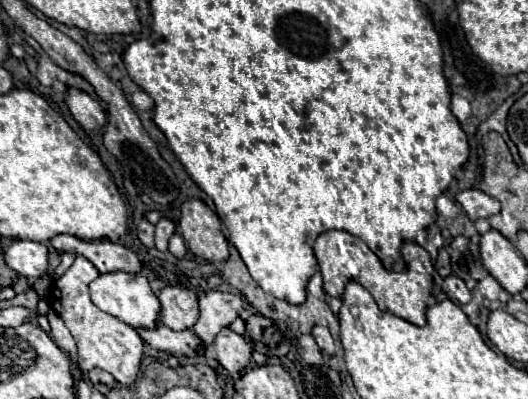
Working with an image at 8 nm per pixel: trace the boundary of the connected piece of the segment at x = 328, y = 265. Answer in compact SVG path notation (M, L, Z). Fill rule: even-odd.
M325 231L317 237L313 245L315 257L319 261L319 271L323 275L323 287L331 297L341 297L343 287L347 281L357 281L361 283L375 299L381 311L393 313L413 325L425 325L425 311L427 311L427 299L433 289L434 265L429 253L419 247L413 241L405 241L401 247L401 255L406 261L406 271L387 271L379 257L355 235L347 231Z

